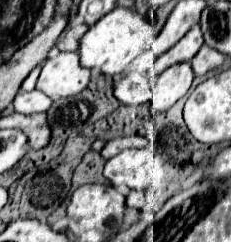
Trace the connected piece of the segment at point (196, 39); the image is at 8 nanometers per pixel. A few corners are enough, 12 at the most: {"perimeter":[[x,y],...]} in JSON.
{"perimeter":[[195,24],[171,50],[155,60],[163,72],[173,64],[189,62],[203,44]]}

